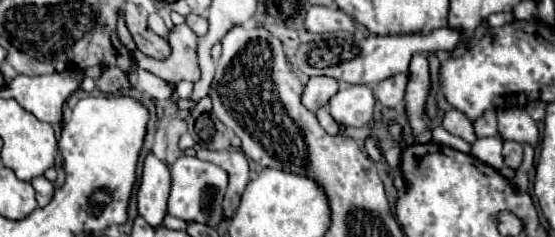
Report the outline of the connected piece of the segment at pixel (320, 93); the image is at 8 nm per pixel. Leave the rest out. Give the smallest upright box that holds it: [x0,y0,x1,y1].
[303,75,339,111]

